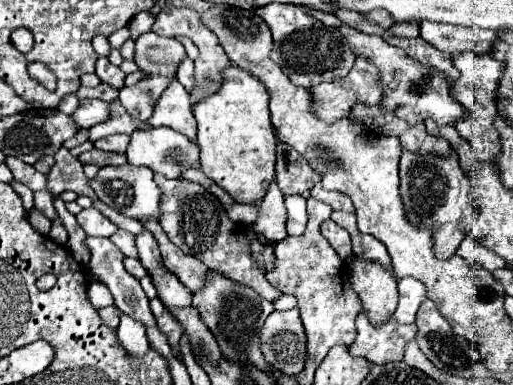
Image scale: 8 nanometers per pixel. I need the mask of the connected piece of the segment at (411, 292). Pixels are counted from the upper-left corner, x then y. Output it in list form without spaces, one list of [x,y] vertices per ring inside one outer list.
[[[404,277],[398,281],[398,293],[400,293],[400,301],[398,301],[394,319],[398,323],[414,323],[416,311],[422,305],[422,301],[426,299],[426,289],[424,289],[422,281]]]

